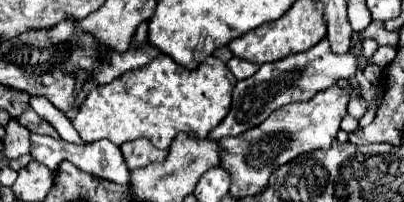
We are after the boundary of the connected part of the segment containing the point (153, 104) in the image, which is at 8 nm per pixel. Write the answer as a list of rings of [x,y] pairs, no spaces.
[[[158,54],[150,64],[134,72],[126,72],[120,78],[112,80],[110,84],[94,86],[90,94],[86,96],[86,100],[80,104],[78,114],[72,120],[72,124],[84,142],[96,142],[96,140],[106,138],[114,142],[116,146],[120,146],[128,140],[148,138],[156,148],[170,148],[178,132],[186,132],[198,140],[206,138],[208,132],[216,128],[216,124],[228,114],[234,86],[236,86],[236,78],[228,69],[227,64],[216,60],[214,56],[206,58],[194,70],[186,70],[180,64],[176,64],[172,58],[168,58],[166,54]]]

